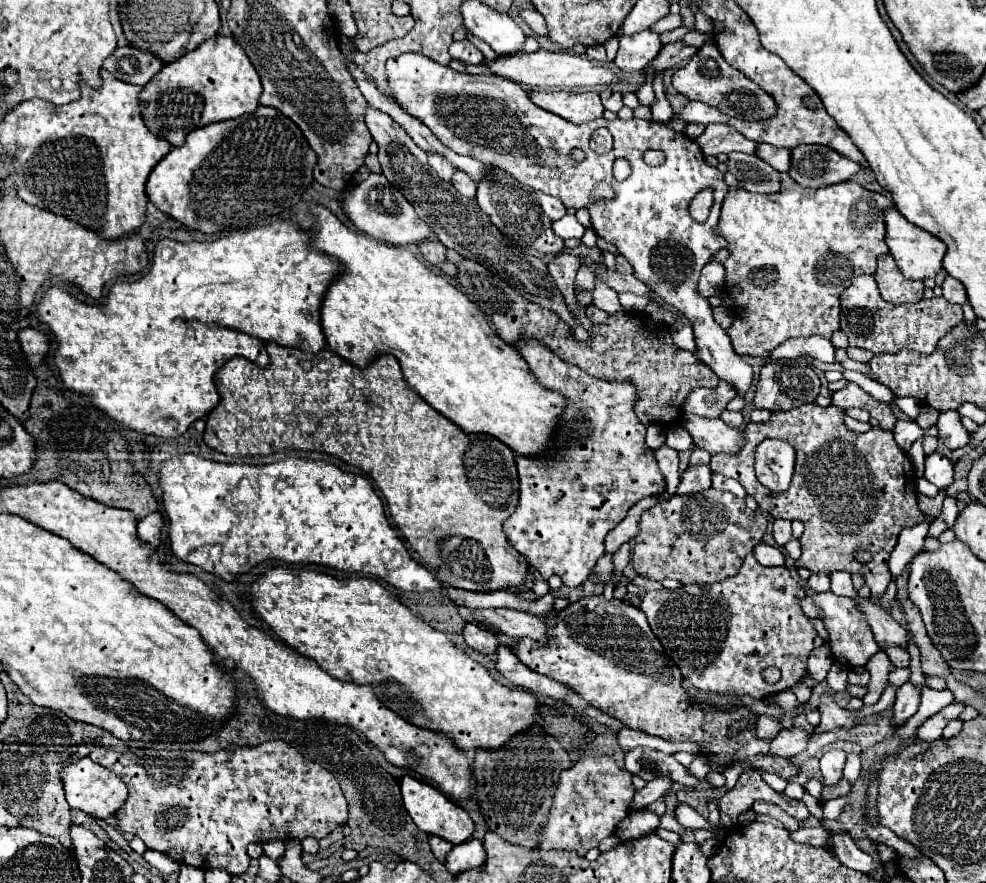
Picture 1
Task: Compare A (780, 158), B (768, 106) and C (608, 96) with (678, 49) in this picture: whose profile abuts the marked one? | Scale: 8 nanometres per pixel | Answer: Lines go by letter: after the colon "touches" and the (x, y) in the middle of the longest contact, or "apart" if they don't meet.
A: apart
B: touches (689, 58)
C: apart

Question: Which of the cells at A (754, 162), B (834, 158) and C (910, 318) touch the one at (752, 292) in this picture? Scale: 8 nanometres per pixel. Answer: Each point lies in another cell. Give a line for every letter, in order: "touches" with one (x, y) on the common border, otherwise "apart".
A: touches (763, 193)
B: touches (814, 187)
C: touches (844, 290)

